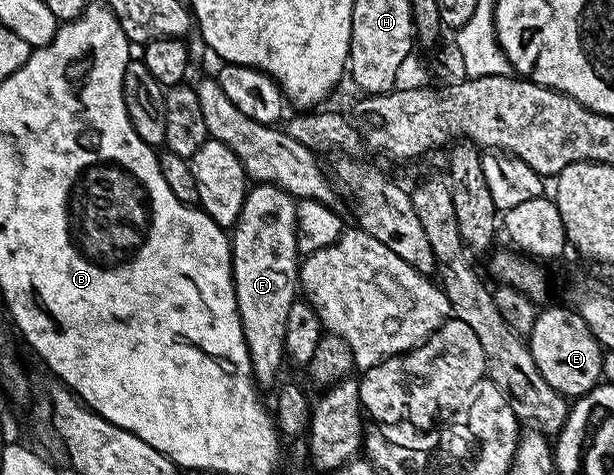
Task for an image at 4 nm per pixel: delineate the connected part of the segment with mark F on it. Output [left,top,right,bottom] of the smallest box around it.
[230,183,300,389]

